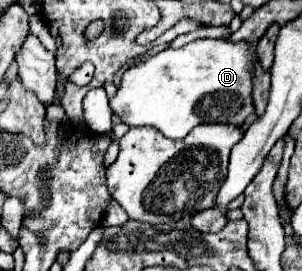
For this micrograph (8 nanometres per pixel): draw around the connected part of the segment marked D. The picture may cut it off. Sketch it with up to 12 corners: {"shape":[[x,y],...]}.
{"shape":[[243,41],[167,47],[123,73],[109,107],[183,139],[253,113]]}

